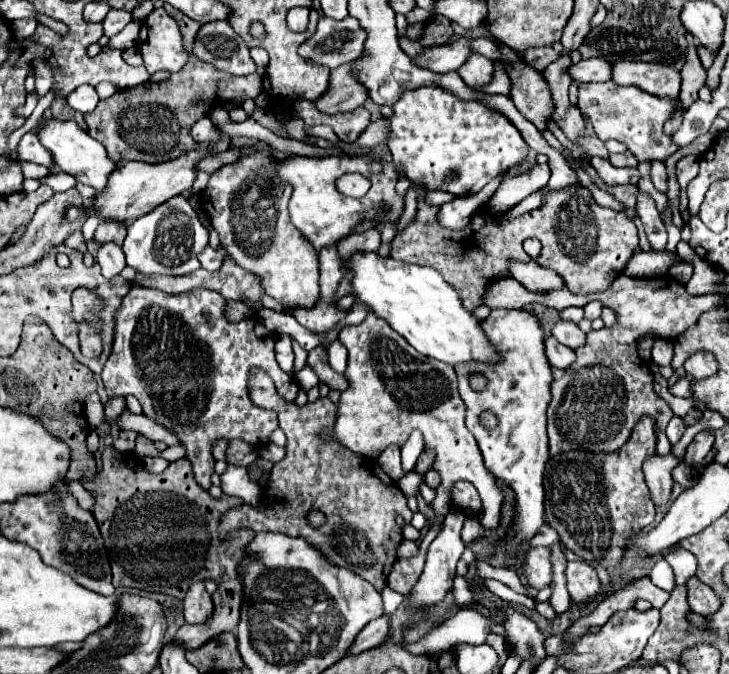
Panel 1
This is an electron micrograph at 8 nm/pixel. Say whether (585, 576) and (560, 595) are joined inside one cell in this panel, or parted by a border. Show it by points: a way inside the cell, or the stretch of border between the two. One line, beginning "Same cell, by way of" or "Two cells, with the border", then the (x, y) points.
Two cells, with the border (568, 562), (566, 564), (566, 570), (564, 574), (566, 575), (566, 586), (572, 601), (572, 606)

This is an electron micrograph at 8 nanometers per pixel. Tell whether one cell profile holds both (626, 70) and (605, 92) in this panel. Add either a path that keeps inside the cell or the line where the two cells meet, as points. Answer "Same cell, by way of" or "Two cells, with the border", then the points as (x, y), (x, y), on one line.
Two cells, with the border (611, 80), (617, 85), (633, 86), (651, 95), (655, 95), (655, 97), (669, 98), (672, 102), (676, 103)

